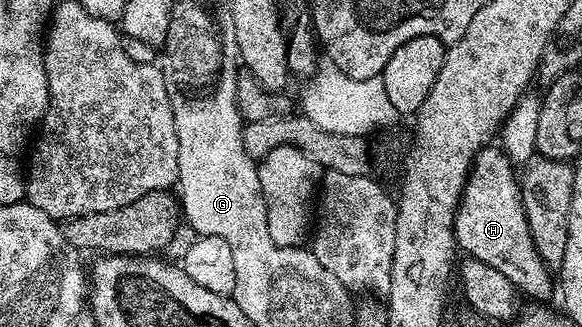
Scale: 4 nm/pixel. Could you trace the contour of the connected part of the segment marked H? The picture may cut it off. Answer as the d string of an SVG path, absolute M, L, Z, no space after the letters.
M485 146L476 155L476 161L468 171L460 205L456 207L452 233L461 253L468 252L464 254L471 259L486 262L486 266L494 266L498 274L506 274L517 293L524 295L525 292L529 301L548 302L551 298L552 288L554 292L553 273L542 262L534 246L534 238L530 238L517 169L499 147Z

